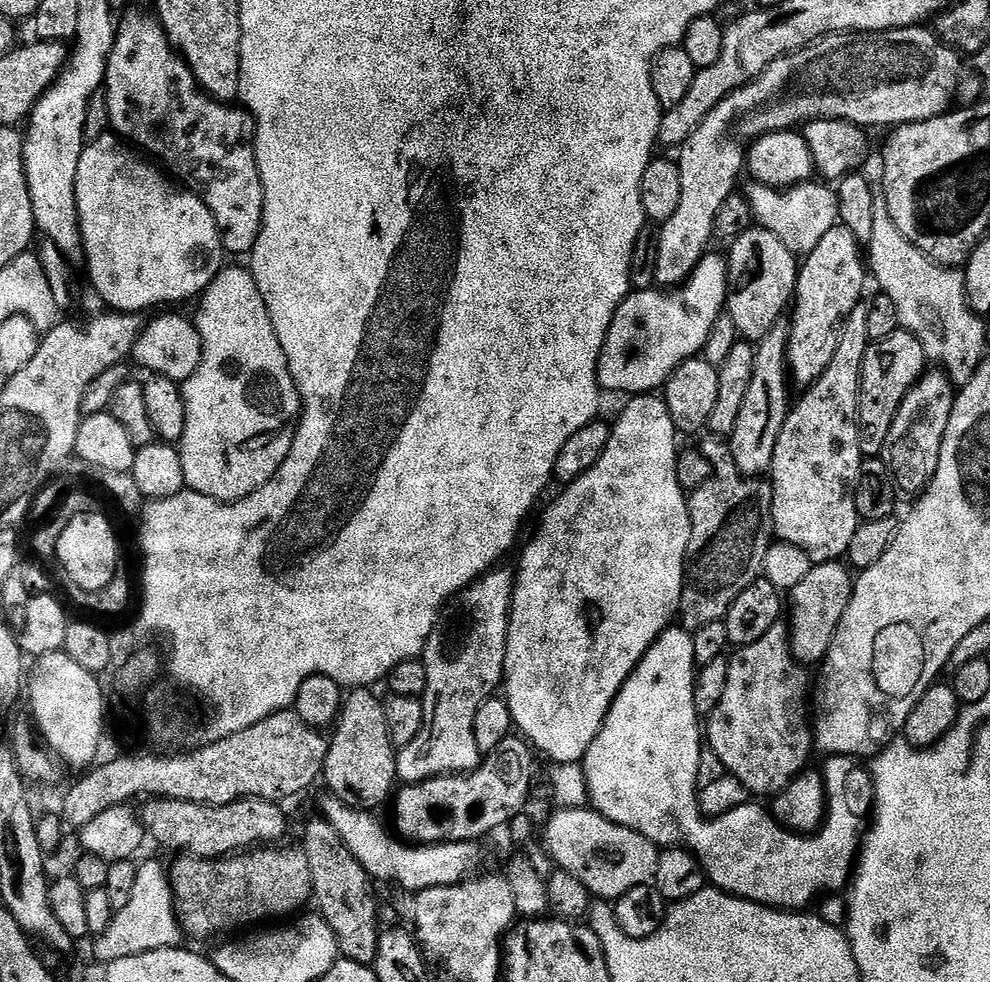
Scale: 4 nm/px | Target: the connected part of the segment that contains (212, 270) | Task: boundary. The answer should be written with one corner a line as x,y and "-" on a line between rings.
106,134
97,140
87,141
84,145
82,158
78,162
76,197
78,198
78,214
80,215
80,229
82,230
82,238
84,239
86,265
88,264
89,270
92,271
93,278
100,280
98,288
103,295
107,307
117,312
143,313
145,311
144,308
156,308
159,304
176,304
179,300
190,299
191,296
193,298
199,297
204,289
210,286
212,279
220,273
221,268
225,267
226,264
226,260
224,260
226,259
226,253
224,251
222,233
216,224
216,219
212,217
211,210
205,206
203,200
195,192
177,186
155,163
152,163
152,165
147,164
147,162
152,163
145,159
139,151
129,147
121,137
115,134

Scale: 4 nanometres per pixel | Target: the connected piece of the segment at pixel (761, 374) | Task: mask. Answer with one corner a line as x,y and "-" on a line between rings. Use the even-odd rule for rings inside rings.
781,318
755,345
754,378
750,378
750,390
746,390
746,399
742,401
742,411
738,414
738,423
730,437
732,457
744,476
763,477
772,467
774,446
778,446
778,434
790,411
788,388
788,343
790,342
791,323

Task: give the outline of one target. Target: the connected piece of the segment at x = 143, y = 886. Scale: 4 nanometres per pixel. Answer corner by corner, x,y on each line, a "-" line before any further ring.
156,860
139,865
138,882
134,882
134,894
120,912
113,915
110,926
95,937
97,961
130,958
150,950
175,948
181,943
180,921
176,919
176,899
172,896
172,881
169,873

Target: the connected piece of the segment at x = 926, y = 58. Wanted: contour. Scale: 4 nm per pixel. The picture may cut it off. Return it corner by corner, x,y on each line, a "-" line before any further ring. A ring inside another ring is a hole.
917,26
889,32
846,32
843,36
826,36
810,48
792,52
772,62
757,80
752,80
720,102
679,149
682,199
678,210
674,210
674,218
667,220
659,229
656,284
664,290
675,289
683,285
700,265
700,259
709,251
708,243
714,240
714,218
718,210
722,210
722,202
737,191
736,183
740,180
740,172
742,176
745,171
748,150
757,138
768,132
795,129
810,120
845,120
873,130
884,128
887,124
913,124
942,116
953,107
952,99
958,96
962,84
960,59
961,53
943,44
935,31

